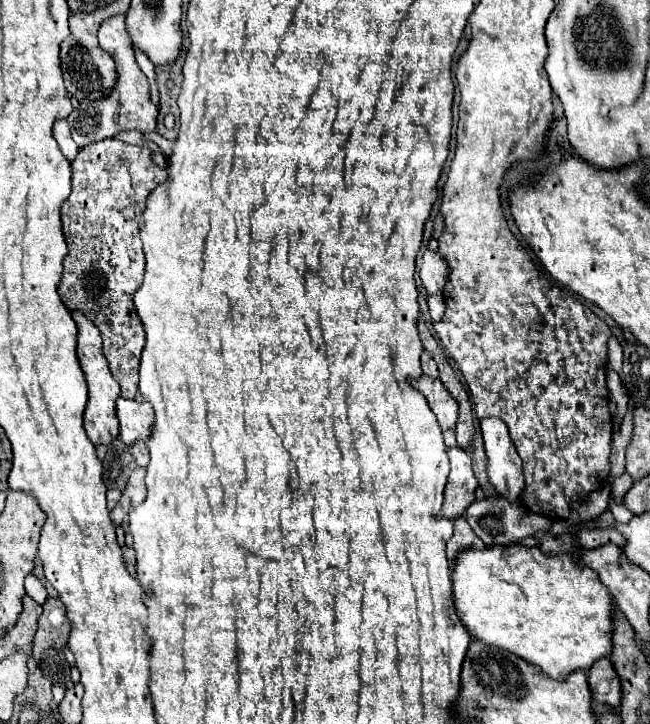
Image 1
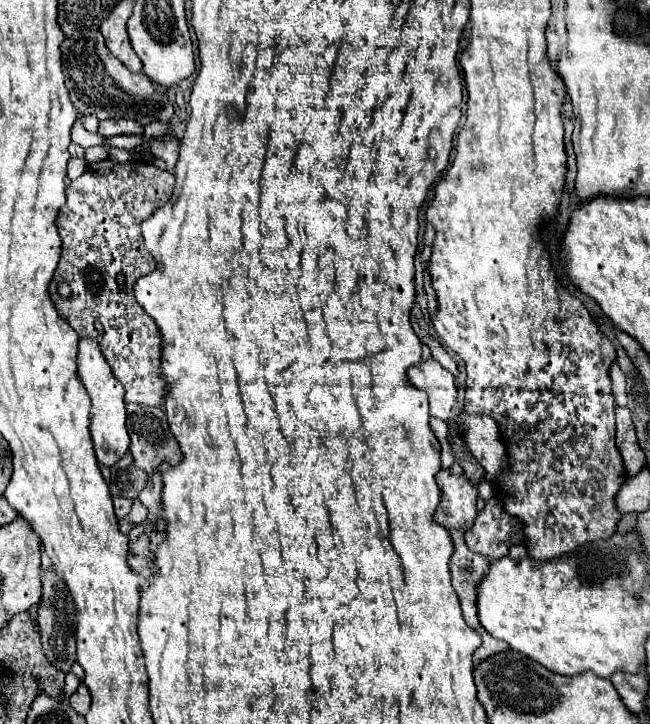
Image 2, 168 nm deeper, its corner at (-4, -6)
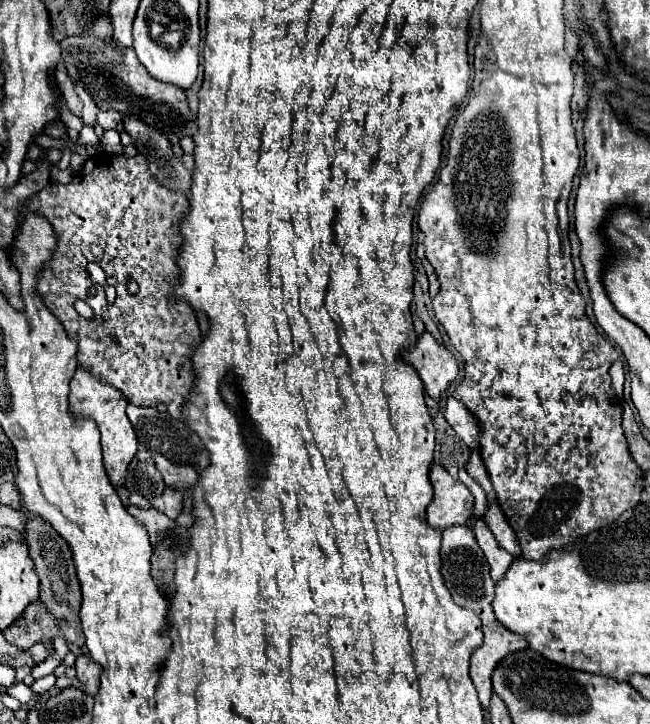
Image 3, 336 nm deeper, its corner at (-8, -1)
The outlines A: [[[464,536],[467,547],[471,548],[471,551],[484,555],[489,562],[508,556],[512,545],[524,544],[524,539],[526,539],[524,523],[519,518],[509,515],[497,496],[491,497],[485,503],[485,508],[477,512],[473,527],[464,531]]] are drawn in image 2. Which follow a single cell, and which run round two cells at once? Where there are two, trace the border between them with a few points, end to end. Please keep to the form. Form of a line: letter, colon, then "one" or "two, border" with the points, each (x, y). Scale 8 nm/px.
A: one

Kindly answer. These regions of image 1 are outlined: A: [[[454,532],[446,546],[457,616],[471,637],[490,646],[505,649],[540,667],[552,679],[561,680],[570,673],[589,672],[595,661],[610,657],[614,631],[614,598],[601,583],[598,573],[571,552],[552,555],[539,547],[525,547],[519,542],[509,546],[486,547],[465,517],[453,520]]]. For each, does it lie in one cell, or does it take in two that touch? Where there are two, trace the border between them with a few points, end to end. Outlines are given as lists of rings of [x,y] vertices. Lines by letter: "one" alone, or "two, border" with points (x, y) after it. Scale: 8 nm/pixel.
A: two, border (486, 548), (467, 548), (463, 550), (454, 558), (452, 570)

